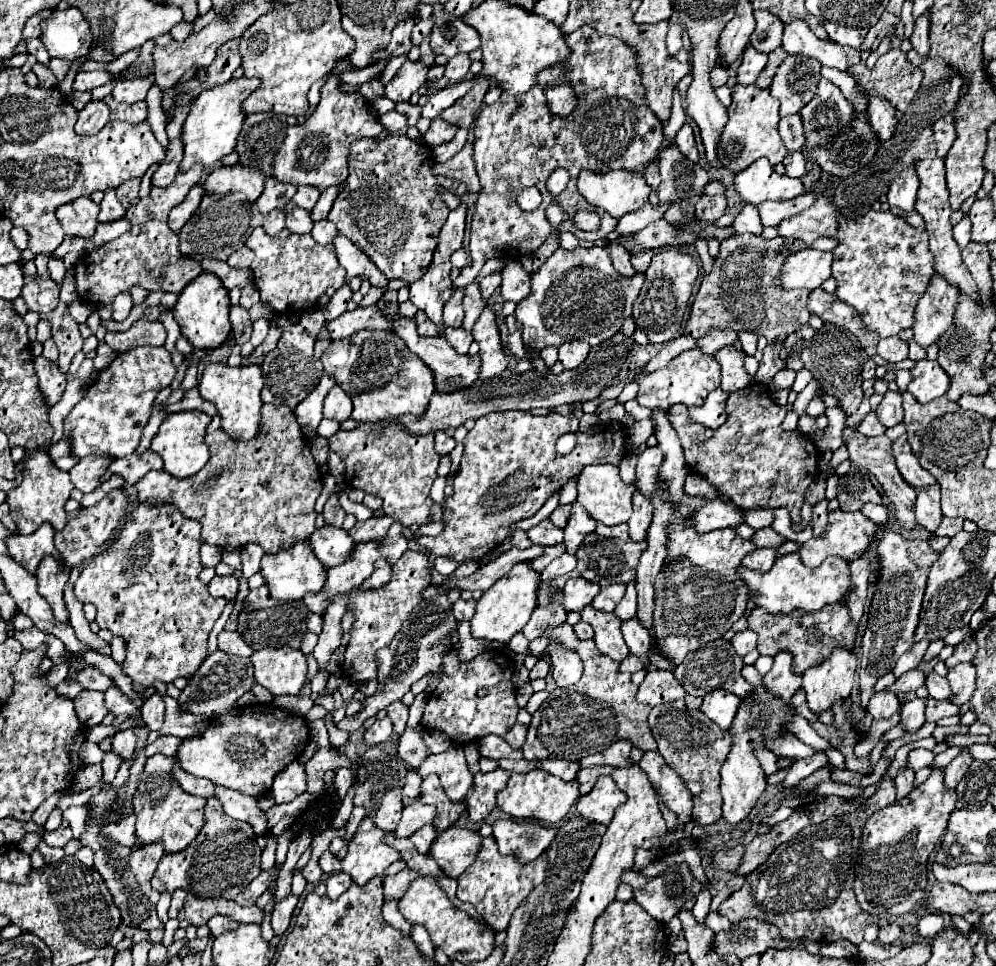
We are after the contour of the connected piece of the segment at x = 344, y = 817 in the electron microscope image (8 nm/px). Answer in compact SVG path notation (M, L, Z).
M355 780L351 787L348 789L346 796L342 799L342 804L333 817L333 822L331 822L331 824L333 824L335 828L341 828L341 826L344 826L348 822L350 815L354 809L353 797L357 784L358 783Z

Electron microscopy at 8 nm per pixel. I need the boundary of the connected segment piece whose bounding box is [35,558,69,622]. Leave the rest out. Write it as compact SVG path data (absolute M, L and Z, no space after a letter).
M43 558L35 576L39 582L39 594L49 602L55 620L69 622L65 602L63 602L63 588L67 584L69 574L63 574L63 570L59 570L59 564L55 564L53 558Z

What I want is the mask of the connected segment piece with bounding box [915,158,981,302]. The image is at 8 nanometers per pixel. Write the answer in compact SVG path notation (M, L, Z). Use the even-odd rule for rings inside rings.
M933 158L933 160L919 160L915 162L915 172L919 176L919 194L917 194L917 204L915 210L921 214L921 218L927 224L927 234L929 234L929 250L933 254L933 270L935 274L943 276L947 280L947 284L957 286L959 294L963 296L971 296L973 300L979 300L979 288L975 284L975 280L971 278L967 266L961 260L961 250L957 246L957 242L953 240L953 226L949 224L949 216L951 216L951 208L949 208L949 194L945 188L945 170L943 170L943 160L941 158Z

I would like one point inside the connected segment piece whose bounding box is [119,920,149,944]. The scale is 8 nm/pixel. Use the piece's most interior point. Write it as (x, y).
(135, 935)

